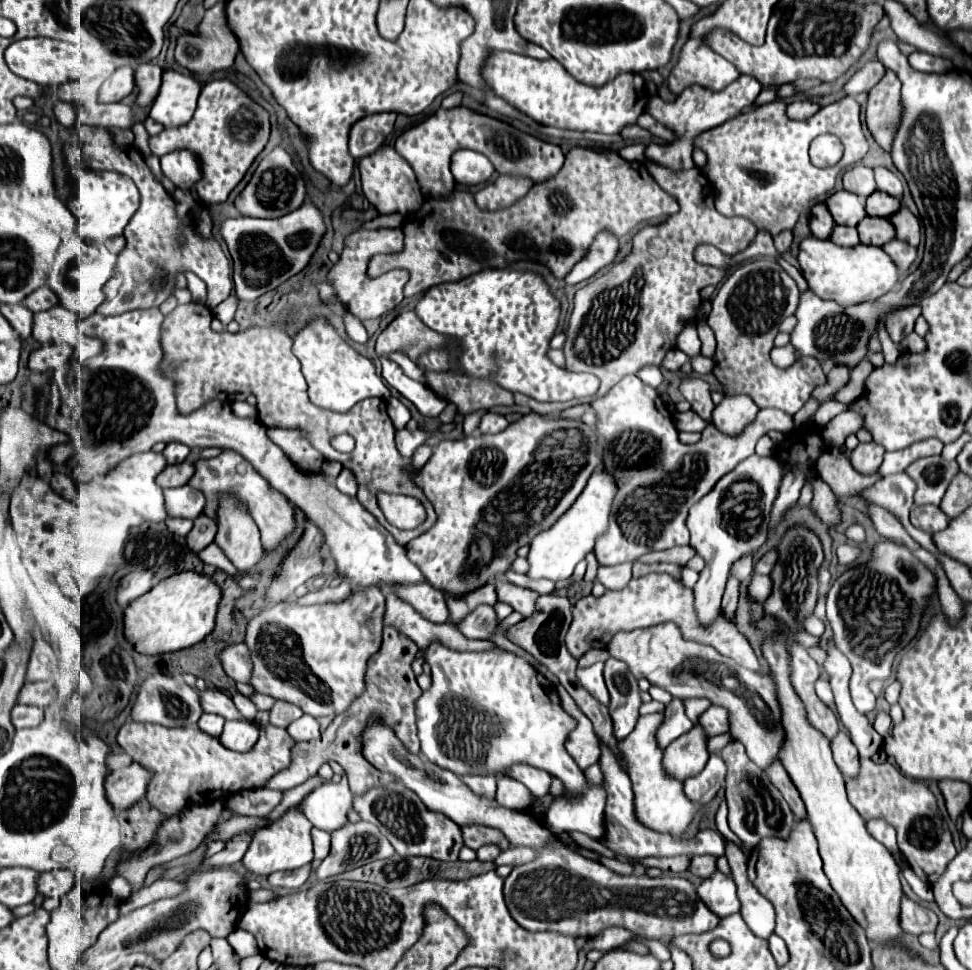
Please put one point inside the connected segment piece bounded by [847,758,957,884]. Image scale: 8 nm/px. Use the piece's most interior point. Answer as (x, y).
(880, 791)

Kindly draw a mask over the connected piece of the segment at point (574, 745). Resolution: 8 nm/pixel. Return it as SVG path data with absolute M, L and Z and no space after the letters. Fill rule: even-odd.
M562 685L556 686L557 693L559 694L561 706L567 714L571 714L579 724L577 728L569 734L567 738L567 752L577 760L579 768L585 770L589 768L591 764L595 764L601 756L601 750L599 750L599 738L595 736L593 732L593 726L591 726L591 720L577 708L577 704L571 698L569 693Z

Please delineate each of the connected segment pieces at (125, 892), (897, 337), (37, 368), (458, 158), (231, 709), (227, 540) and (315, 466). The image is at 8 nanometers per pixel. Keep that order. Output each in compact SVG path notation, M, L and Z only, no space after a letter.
M115 876L115 878L107 884L107 888L109 888L119 900L127 900L129 894L131 894L131 884L129 884L123 876Z
M921 306L915 308L897 308L887 316L887 332L895 344L899 344L909 332L913 332L915 320L921 316Z
M45 344L41 348L37 348L35 352L31 352L29 356L29 370L31 372L47 372L51 368L63 366L69 362L73 354L73 348L69 344Z
M459 150L451 158L451 172L459 184L475 186L487 182L495 168L483 154L473 150Z
M205 690L201 692L201 706L205 712L211 712L211 714L219 714L223 716L225 720L247 720L239 714L237 706L233 704L233 700L223 694L221 690Z
M221 496L219 502L219 530L215 534L215 544L239 572L249 572L263 558L259 530L239 500Z
M267 428L267 436L291 458L295 466L301 470L319 470L323 464L323 456L307 442L307 438L299 430L285 428Z

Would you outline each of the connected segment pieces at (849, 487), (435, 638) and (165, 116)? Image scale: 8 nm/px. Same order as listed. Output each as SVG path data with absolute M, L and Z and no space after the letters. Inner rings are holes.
M827 448L827 452L823 452L823 456L817 460L815 468L819 468L819 476L839 496L855 496L859 490L873 486L879 480L877 474L863 478L859 472L855 472L841 448Z
M393 592L387 594L387 612L385 624L395 624L399 632L411 638L420 650L425 650L431 642L443 642L455 650L485 650L493 644L489 640L467 640L452 623L435 624L423 620L412 606Z
M163 74L159 94L151 106L149 116L163 128L175 128L185 124L193 112L195 96L177 96L177 92L169 92L169 74Z

